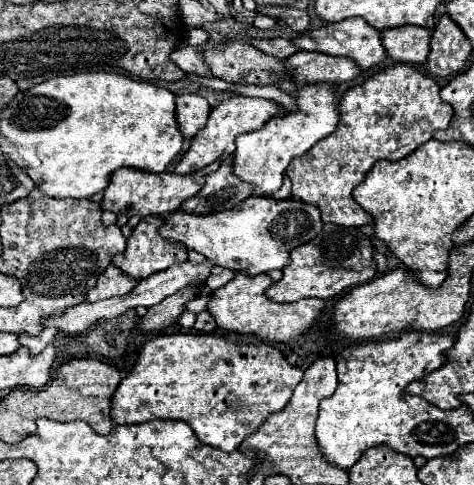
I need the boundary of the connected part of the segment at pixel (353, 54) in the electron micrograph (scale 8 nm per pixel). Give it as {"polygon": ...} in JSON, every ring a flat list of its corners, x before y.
{"polygon":[[343,19,337,23,323,25,315,31,307,31,307,33,295,37,293,45,297,45,301,51,315,51,315,53,325,53,325,55,349,57,361,69,369,69,385,59,385,49,381,45,379,31,375,27,367,27,367,23,363,19]]}

